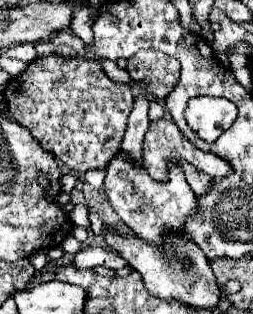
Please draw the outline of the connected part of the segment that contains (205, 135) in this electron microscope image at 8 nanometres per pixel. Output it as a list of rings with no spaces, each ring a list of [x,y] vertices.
[[[198,96],[186,106],[186,124],[206,142],[218,140],[218,136],[228,130],[236,120],[236,105],[223,97]]]

